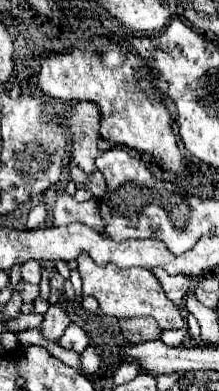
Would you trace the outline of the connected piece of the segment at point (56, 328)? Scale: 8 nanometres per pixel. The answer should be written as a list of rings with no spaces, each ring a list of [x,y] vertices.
[[[51,305],[49,311],[43,315],[43,323],[39,325],[43,339],[57,341],[57,337],[67,329],[69,323],[71,323],[71,319],[65,313],[65,309],[61,305]]]

